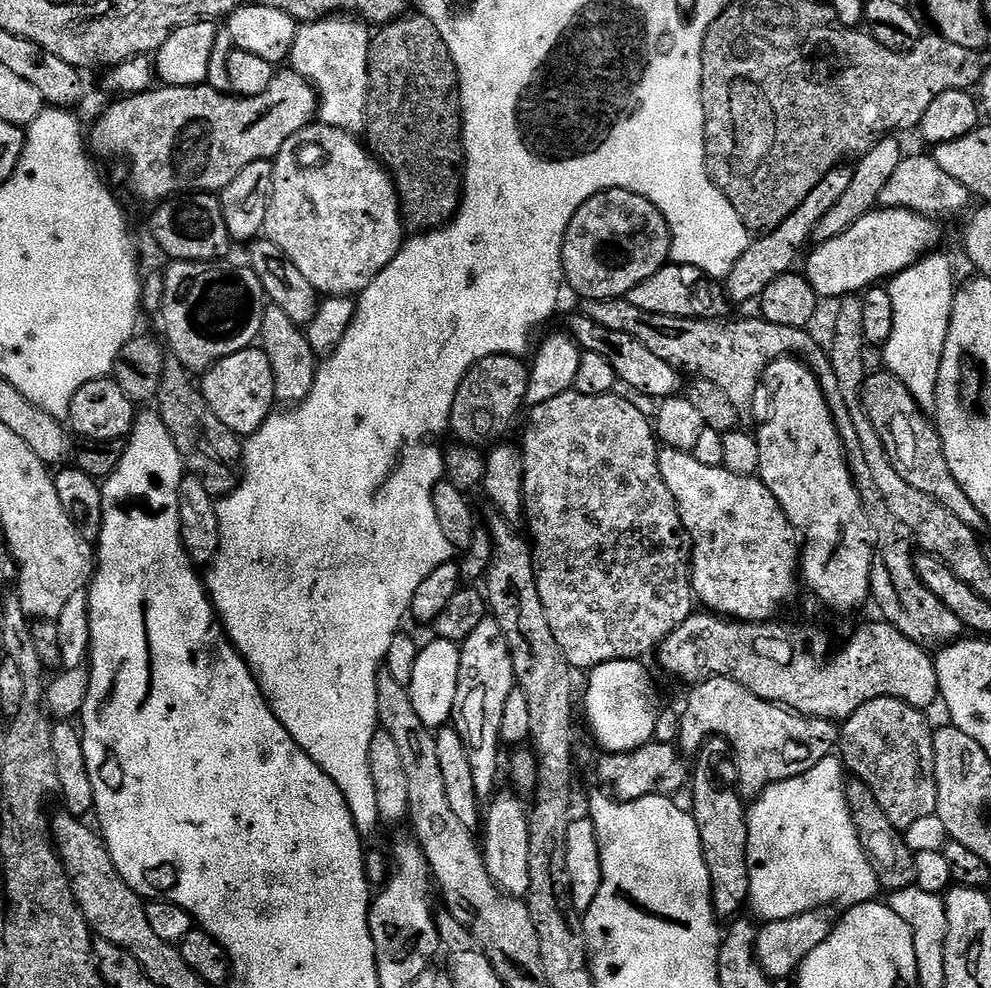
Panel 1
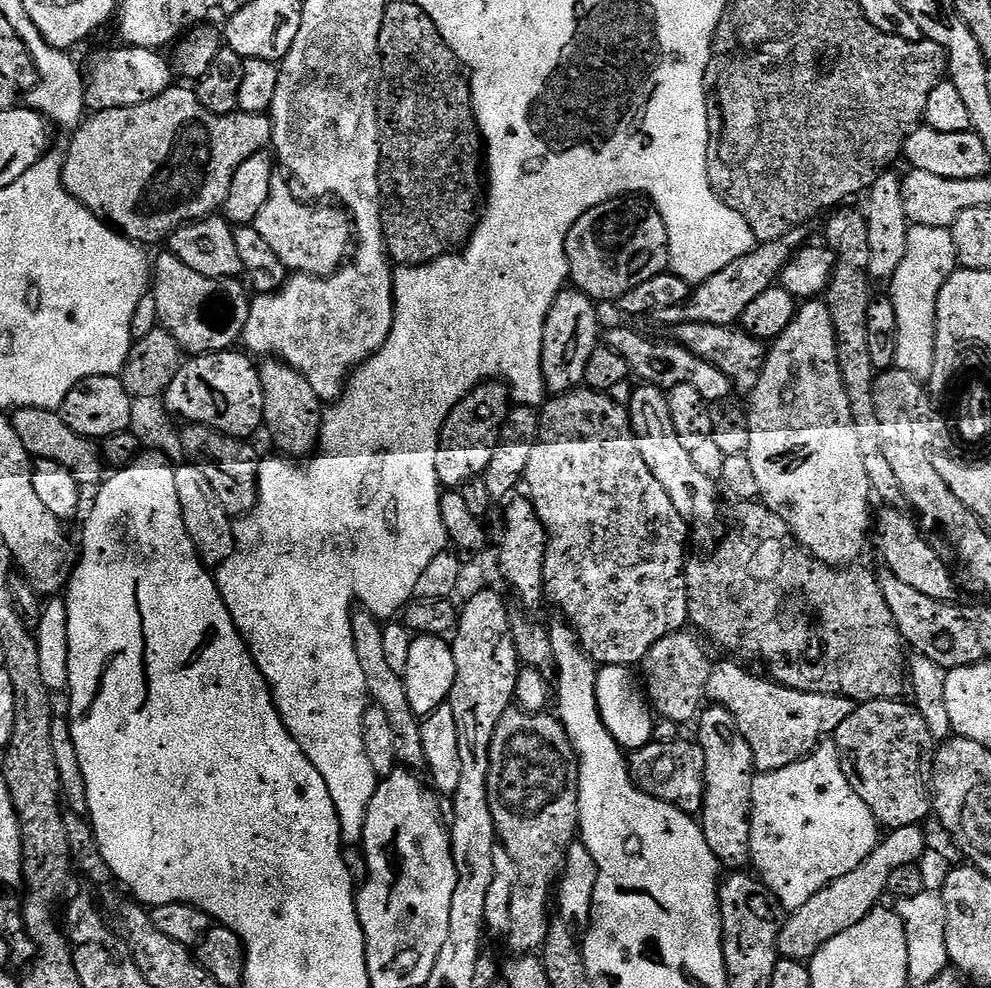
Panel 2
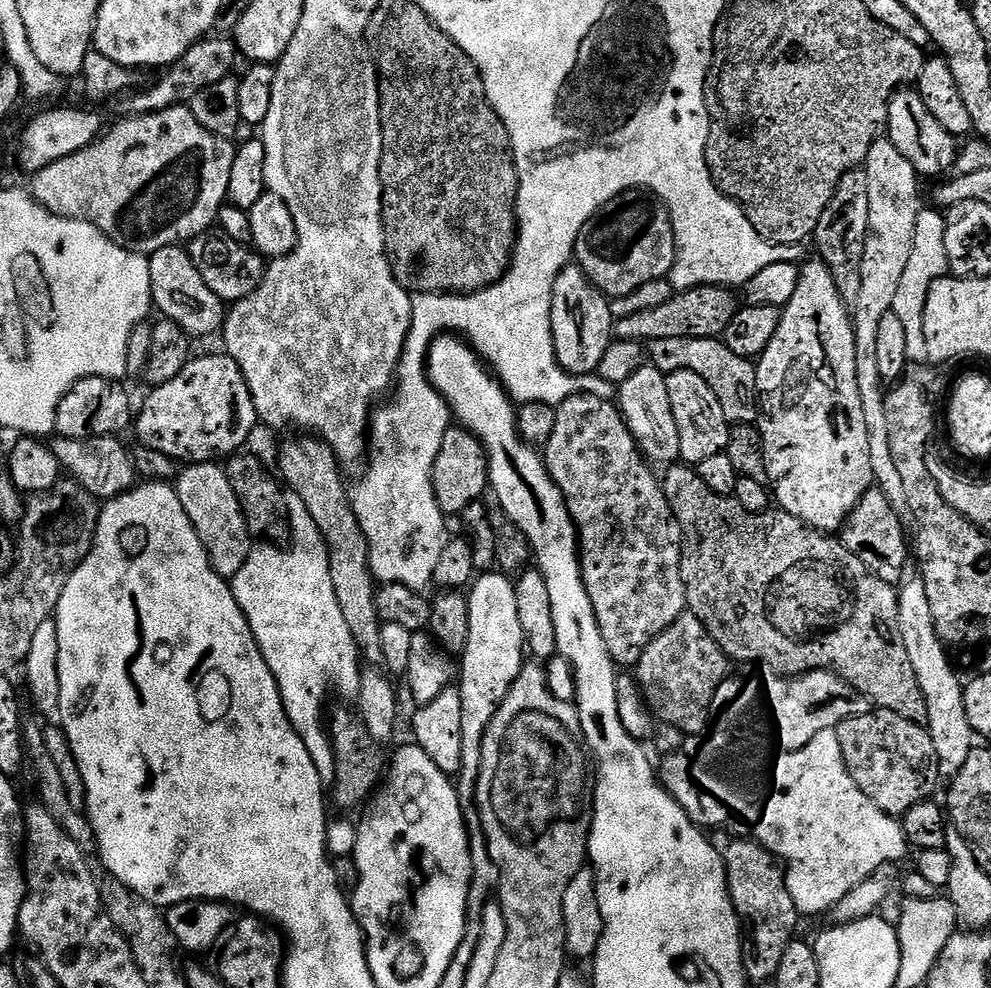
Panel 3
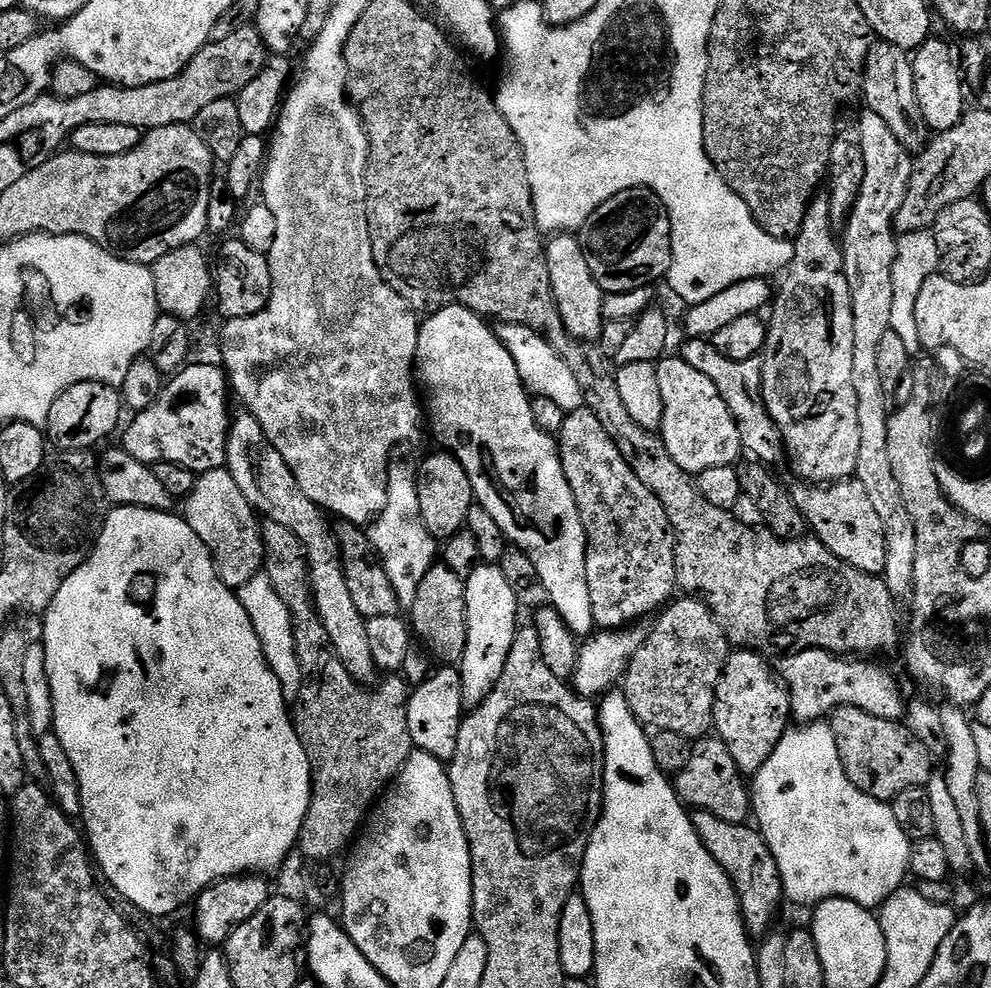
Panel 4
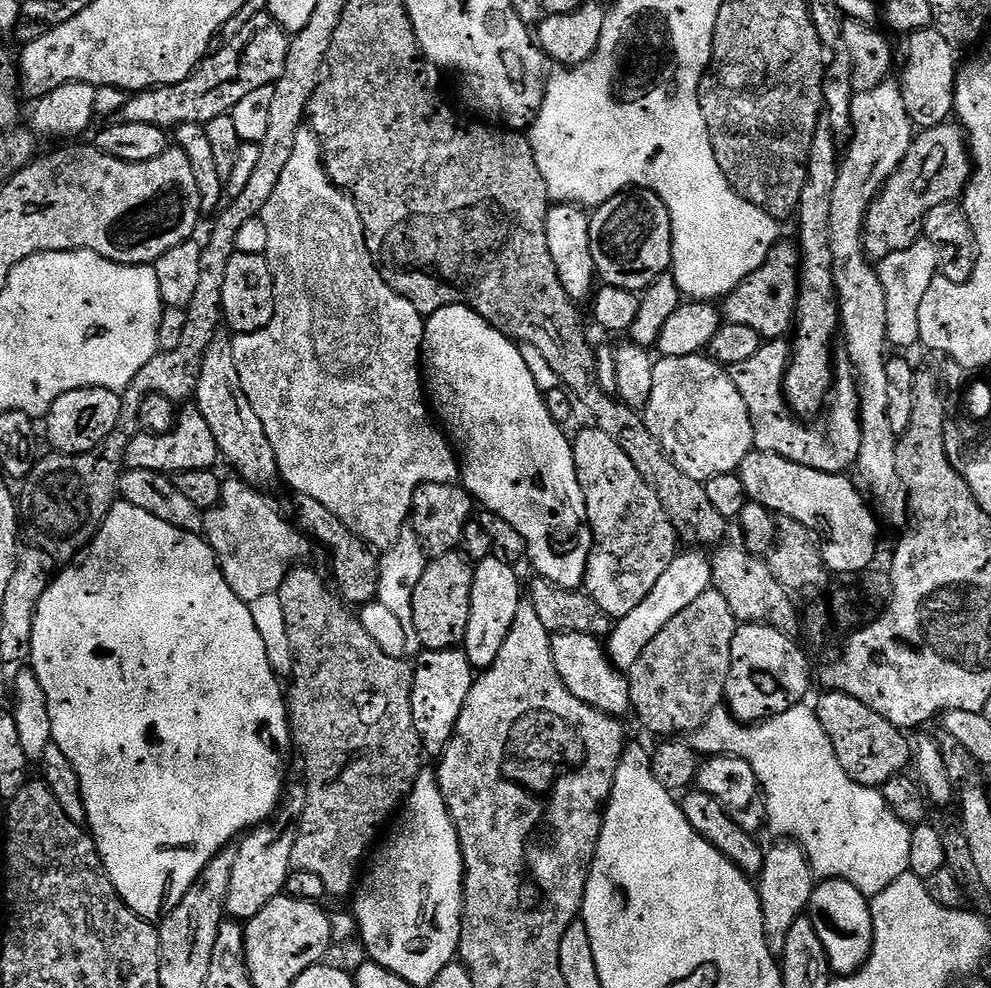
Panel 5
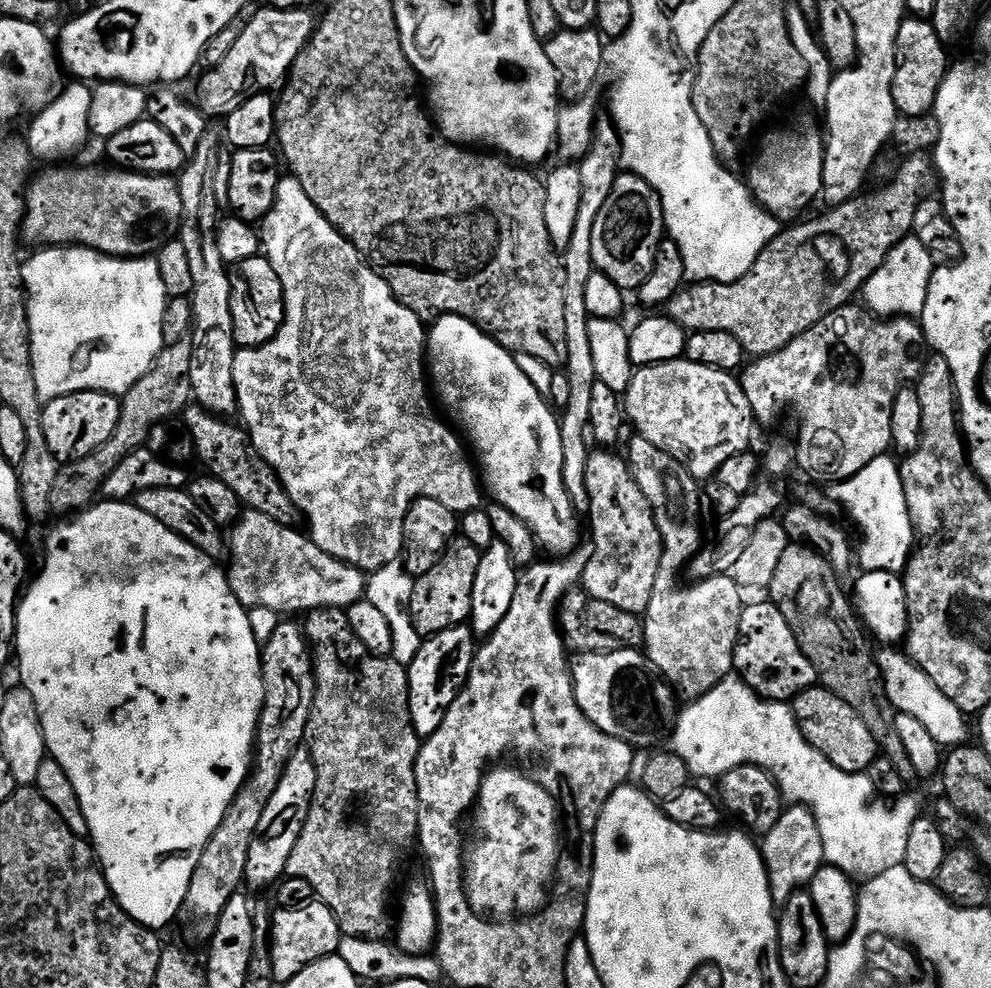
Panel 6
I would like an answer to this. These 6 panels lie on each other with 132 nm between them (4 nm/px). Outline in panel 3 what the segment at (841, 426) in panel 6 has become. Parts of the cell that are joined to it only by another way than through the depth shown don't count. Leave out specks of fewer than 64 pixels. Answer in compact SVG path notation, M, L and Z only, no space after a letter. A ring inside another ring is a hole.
M661 338L646 344L647 359L664 373L690 370L698 378L706 381L706 386L714 390L726 414L729 425L751 424L758 420L758 397L756 395L756 366L747 356L734 354L724 345L723 339L717 338Z

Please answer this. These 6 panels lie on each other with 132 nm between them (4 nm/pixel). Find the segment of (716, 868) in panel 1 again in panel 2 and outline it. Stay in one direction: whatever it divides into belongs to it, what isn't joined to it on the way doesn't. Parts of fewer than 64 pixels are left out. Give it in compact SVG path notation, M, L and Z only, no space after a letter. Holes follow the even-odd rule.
M709 703L698 717L699 724L695 739L706 758L706 790L698 823L704 830L706 846L710 846L716 861L728 870L744 870L749 867L752 855L752 751L744 735L736 729L734 714L720 704Z

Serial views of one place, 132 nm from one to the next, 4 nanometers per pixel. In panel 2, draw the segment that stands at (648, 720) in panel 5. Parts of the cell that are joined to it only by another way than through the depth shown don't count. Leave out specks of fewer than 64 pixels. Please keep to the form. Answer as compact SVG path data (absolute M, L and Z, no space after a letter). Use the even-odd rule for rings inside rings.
M681 630L654 642L654 646L644 655L642 669L642 688L646 693L646 699L655 715L662 720L669 720L681 726L695 721L699 717L706 704L708 695L708 679L712 673L713 661L708 661L704 648L700 645L701 637L692 630Z

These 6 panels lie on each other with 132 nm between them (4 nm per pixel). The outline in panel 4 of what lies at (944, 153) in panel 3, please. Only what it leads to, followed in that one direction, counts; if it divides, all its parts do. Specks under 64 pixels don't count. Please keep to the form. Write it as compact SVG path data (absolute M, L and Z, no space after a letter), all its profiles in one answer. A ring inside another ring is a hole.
M873 43L868 62L864 65L862 100L863 103L868 103L867 111L878 114L878 118L882 118L886 126L890 126L894 138L902 142L902 146L909 154L919 154L924 151L930 139L930 129L922 118L922 110L916 101L912 56L909 53L893 44Z

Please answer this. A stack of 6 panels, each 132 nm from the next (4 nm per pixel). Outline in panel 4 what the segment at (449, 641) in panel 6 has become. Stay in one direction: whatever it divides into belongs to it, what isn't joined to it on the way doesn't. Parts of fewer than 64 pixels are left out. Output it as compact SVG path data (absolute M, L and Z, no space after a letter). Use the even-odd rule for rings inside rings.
M444 666L439 670L441 672L433 671L428 679L415 685L414 691L408 697L408 733L419 751L430 754L442 762L451 762L454 750L458 750L458 730L466 712L464 689L460 687L460 673L455 667Z

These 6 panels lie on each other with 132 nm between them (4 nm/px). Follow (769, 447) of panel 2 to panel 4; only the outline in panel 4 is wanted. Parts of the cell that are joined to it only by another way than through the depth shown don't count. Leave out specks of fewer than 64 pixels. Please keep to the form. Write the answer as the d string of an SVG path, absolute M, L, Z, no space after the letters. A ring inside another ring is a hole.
M817 194L812 198L806 218L802 218L802 226L796 235L794 258L788 263L784 278L784 285L778 288L770 308L772 320L768 324L768 341L764 343L762 353L764 405L770 418L774 418L780 437L784 439L786 460L789 465L792 463L795 479L813 486L827 486L855 477L862 437L858 431L858 394L854 394L852 377L854 310L850 282L846 282L844 249L837 229L832 227L830 198L826 194Z

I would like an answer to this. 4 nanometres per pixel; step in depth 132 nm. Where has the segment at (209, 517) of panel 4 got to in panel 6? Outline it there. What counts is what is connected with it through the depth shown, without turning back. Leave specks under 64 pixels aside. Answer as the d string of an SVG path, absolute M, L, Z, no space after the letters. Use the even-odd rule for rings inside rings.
M251 510L241 511L240 519L230 529L230 579L240 605L249 610L274 610L278 614L307 614L318 608L347 610L351 604L365 599L365 573L352 564L326 554L326 550L322 550L313 542L311 535L304 533L303 536L302 533L295 532L296 530L295 527L274 522L274 518L266 518L266 514L258 514Z

